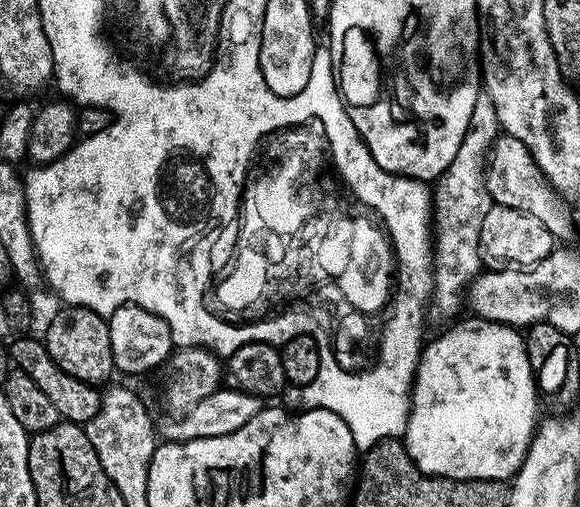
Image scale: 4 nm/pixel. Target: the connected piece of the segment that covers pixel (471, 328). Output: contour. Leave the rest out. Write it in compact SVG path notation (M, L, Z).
M470 316L467 322L455 321L451 330L443 332L439 338L434 338L422 347L422 355L418 357L418 371L414 373L414 389L410 391L410 415L406 421L404 441L406 451L412 456L416 468L425 474L435 474L441 478L456 480L472 480L473 478L496 478L499 480L513 479L530 451L530 441L534 439L535 429L540 421L538 414L538 398L540 391L535 383L532 368L529 366L525 337L515 327L505 326L502 322L490 322L487 318Z

